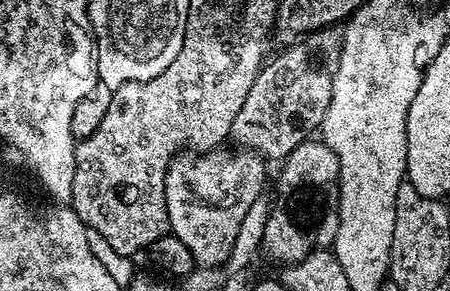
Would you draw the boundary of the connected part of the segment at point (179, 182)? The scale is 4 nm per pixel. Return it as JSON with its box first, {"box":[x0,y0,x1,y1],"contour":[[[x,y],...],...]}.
{"box":[167,148,267,268],"contour":[[[216,148],[198,156],[183,152],[167,165],[167,224],[170,233],[185,244],[199,268],[219,268],[226,263],[245,212],[264,193],[263,185],[267,182],[267,170],[263,167],[266,165],[258,154],[245,149],[235,152],[239,154],[230,154],[225,149]]]}

